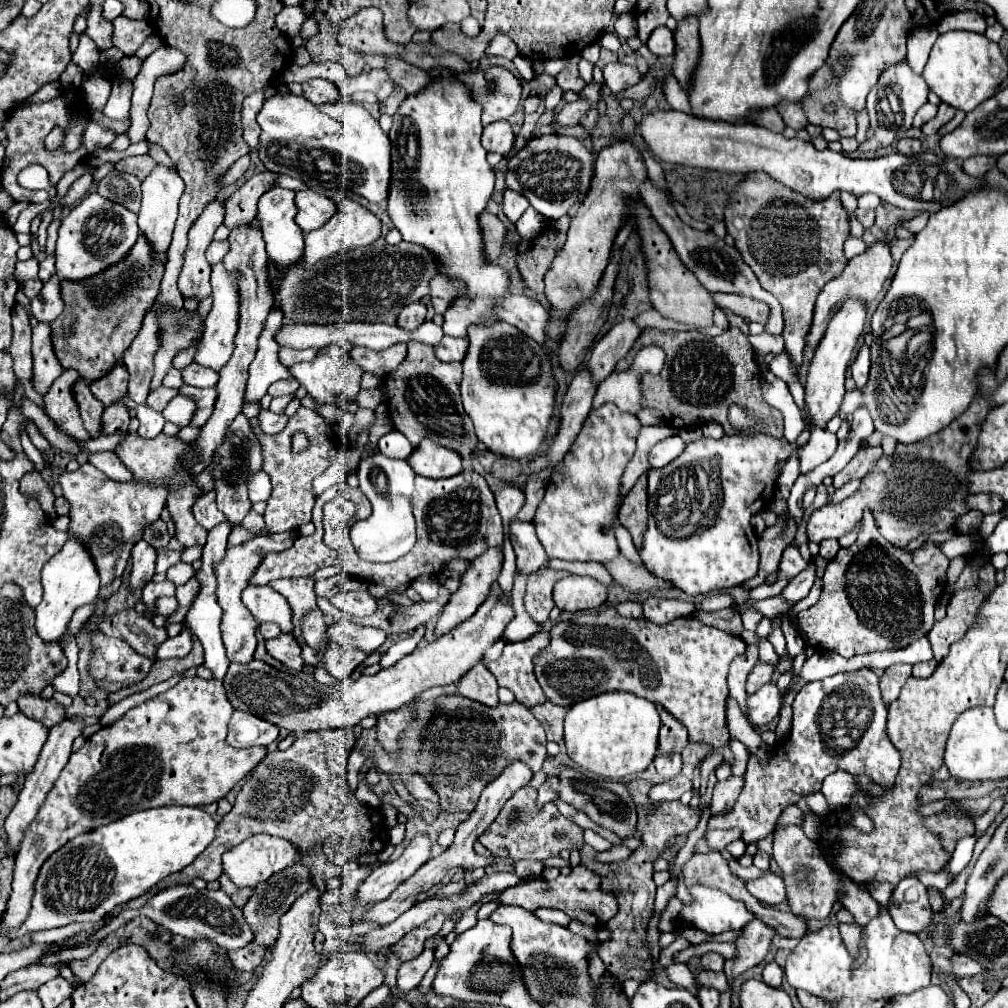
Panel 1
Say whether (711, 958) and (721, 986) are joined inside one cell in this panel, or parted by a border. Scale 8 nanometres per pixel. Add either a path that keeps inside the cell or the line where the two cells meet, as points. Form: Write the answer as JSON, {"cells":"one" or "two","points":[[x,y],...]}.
{"cells":"two","points":[[702,967],[714,972],[723,971]]}

